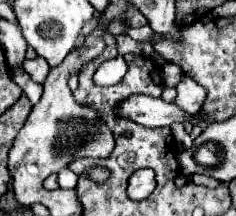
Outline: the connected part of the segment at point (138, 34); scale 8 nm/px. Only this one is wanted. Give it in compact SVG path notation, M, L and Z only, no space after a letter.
M145 25L139 28L128 27L125 33L126 35L131 36L131 38L133 38L135 41L142 43L152 43L152 38L154 35L153 30L149 25Z

